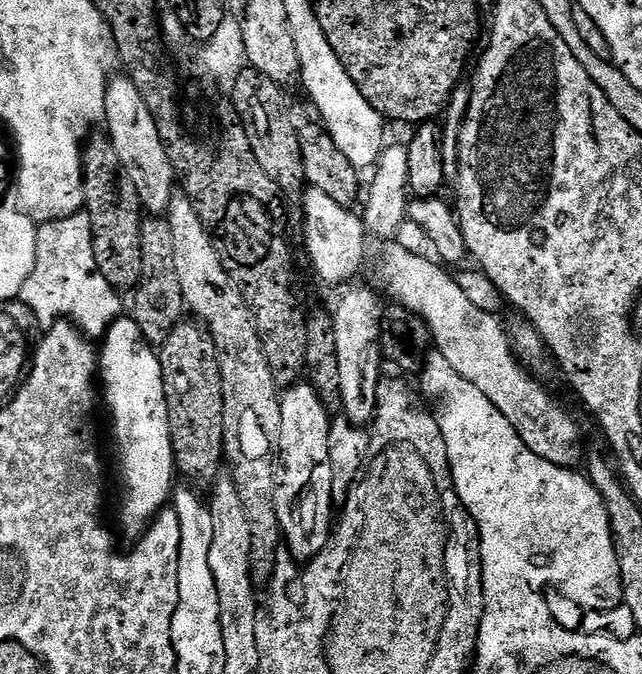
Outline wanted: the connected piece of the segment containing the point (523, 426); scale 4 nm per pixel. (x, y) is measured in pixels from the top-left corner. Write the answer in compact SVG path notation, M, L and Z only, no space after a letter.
M400 244L390 245L380 260L380 280L389 298L396 300L392 302L399 307L423 318L438 355L446 358L470 386L478 386L478 390L494 402L502 418L514 426L518 438L522 438L538 458L546 458L546 462L554 462L559 468L572 468L580 456L580 448L576 445L580 440L580 428L575 418L528 377L531 375L516 359L512 342L499 319L474 306L455 279L451 275L448 277L443 272L445 269L432 260L415 256Z

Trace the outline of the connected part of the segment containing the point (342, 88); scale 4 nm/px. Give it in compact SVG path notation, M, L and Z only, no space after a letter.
M308 40L304 50L296 50L300 66L299 81L316 106L327 130L329 139L342 154L349 158L358 170L371 169L379 163L386 141L384 141L385 119L362 98L361 90L350 78L334 54L329 40Z

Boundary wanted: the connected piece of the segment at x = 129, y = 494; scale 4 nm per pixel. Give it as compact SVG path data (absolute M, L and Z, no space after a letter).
M124 314L113 321L102 337L98 348L98 384L102 389L103 407L105 404L112 415L112 436L116 439L116 456L124 479L120 520L132 538L136 538L169 503L174 491L172 472L174 476L177 466L172 453L160 357L131 315Z

